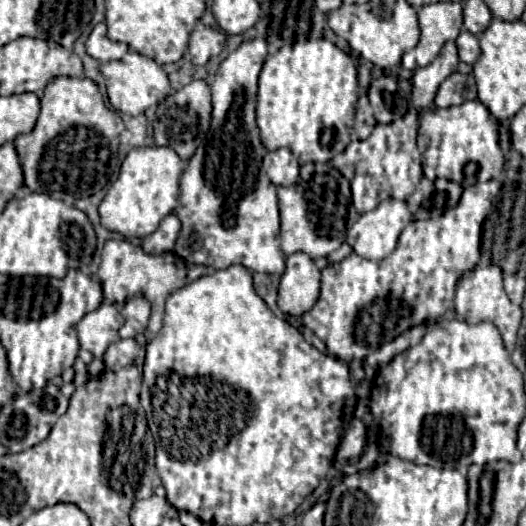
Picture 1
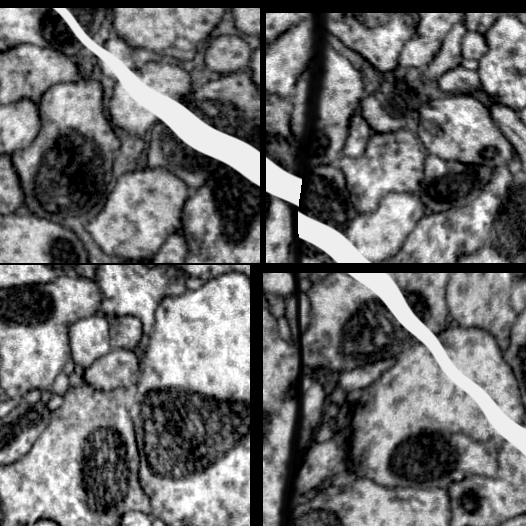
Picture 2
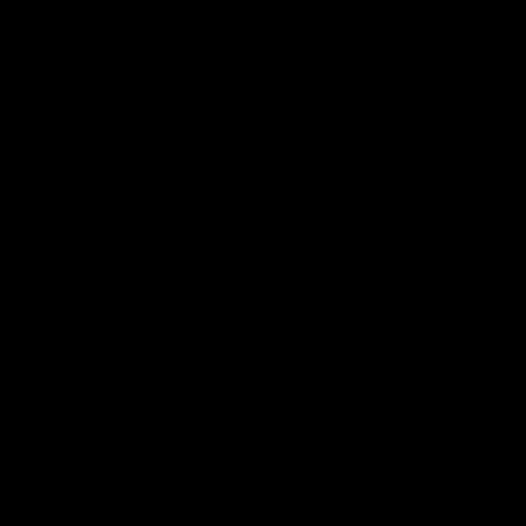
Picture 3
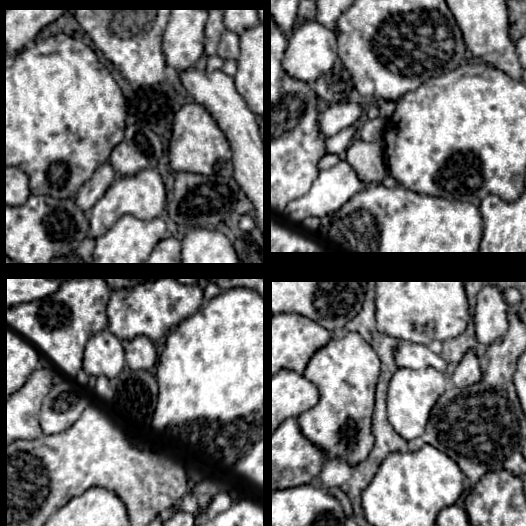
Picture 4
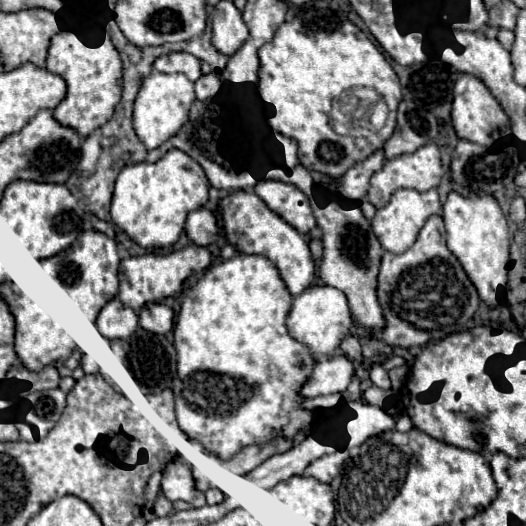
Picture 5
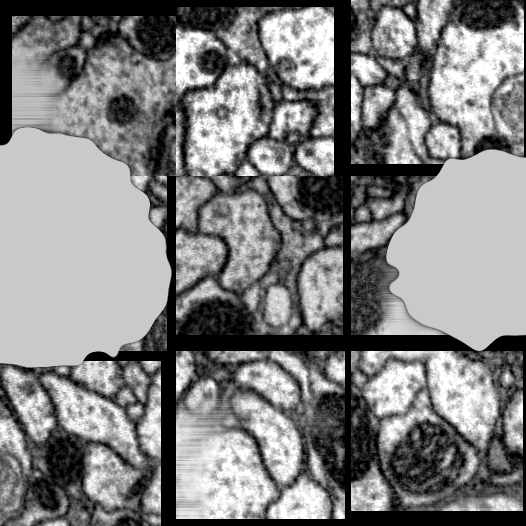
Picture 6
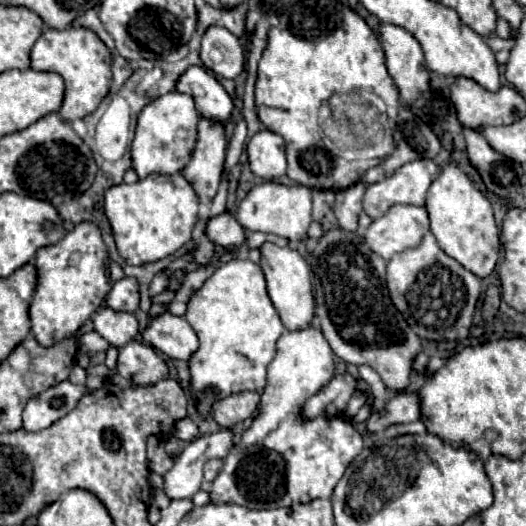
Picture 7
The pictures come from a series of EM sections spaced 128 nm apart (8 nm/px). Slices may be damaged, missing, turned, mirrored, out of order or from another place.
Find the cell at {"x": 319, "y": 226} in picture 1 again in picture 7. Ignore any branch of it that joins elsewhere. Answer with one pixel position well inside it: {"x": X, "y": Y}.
{"x": 283, "y": 210}

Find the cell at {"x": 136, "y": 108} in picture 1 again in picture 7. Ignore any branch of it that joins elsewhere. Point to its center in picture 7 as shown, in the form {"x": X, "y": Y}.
{"x": 166, "y": 136}

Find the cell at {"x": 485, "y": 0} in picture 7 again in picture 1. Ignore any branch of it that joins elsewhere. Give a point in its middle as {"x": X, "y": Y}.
{"x": 441, "y": 22}

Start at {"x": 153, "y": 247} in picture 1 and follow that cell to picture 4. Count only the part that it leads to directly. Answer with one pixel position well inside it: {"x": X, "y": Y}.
{"x": 454, "y": 521}

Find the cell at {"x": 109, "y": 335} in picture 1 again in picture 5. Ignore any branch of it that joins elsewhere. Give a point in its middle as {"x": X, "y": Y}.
{"x": 116, "y": 321}

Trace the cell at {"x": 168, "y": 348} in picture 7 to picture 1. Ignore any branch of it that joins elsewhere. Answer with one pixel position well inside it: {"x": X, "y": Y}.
{"x": 135, "y": 313}

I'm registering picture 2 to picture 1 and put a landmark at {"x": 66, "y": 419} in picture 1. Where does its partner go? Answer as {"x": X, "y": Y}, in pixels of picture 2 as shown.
{"x": 47, "y": 436}

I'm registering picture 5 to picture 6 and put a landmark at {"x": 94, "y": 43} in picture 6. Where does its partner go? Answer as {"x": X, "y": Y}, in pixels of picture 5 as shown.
{"x": 76, "y": 384}

